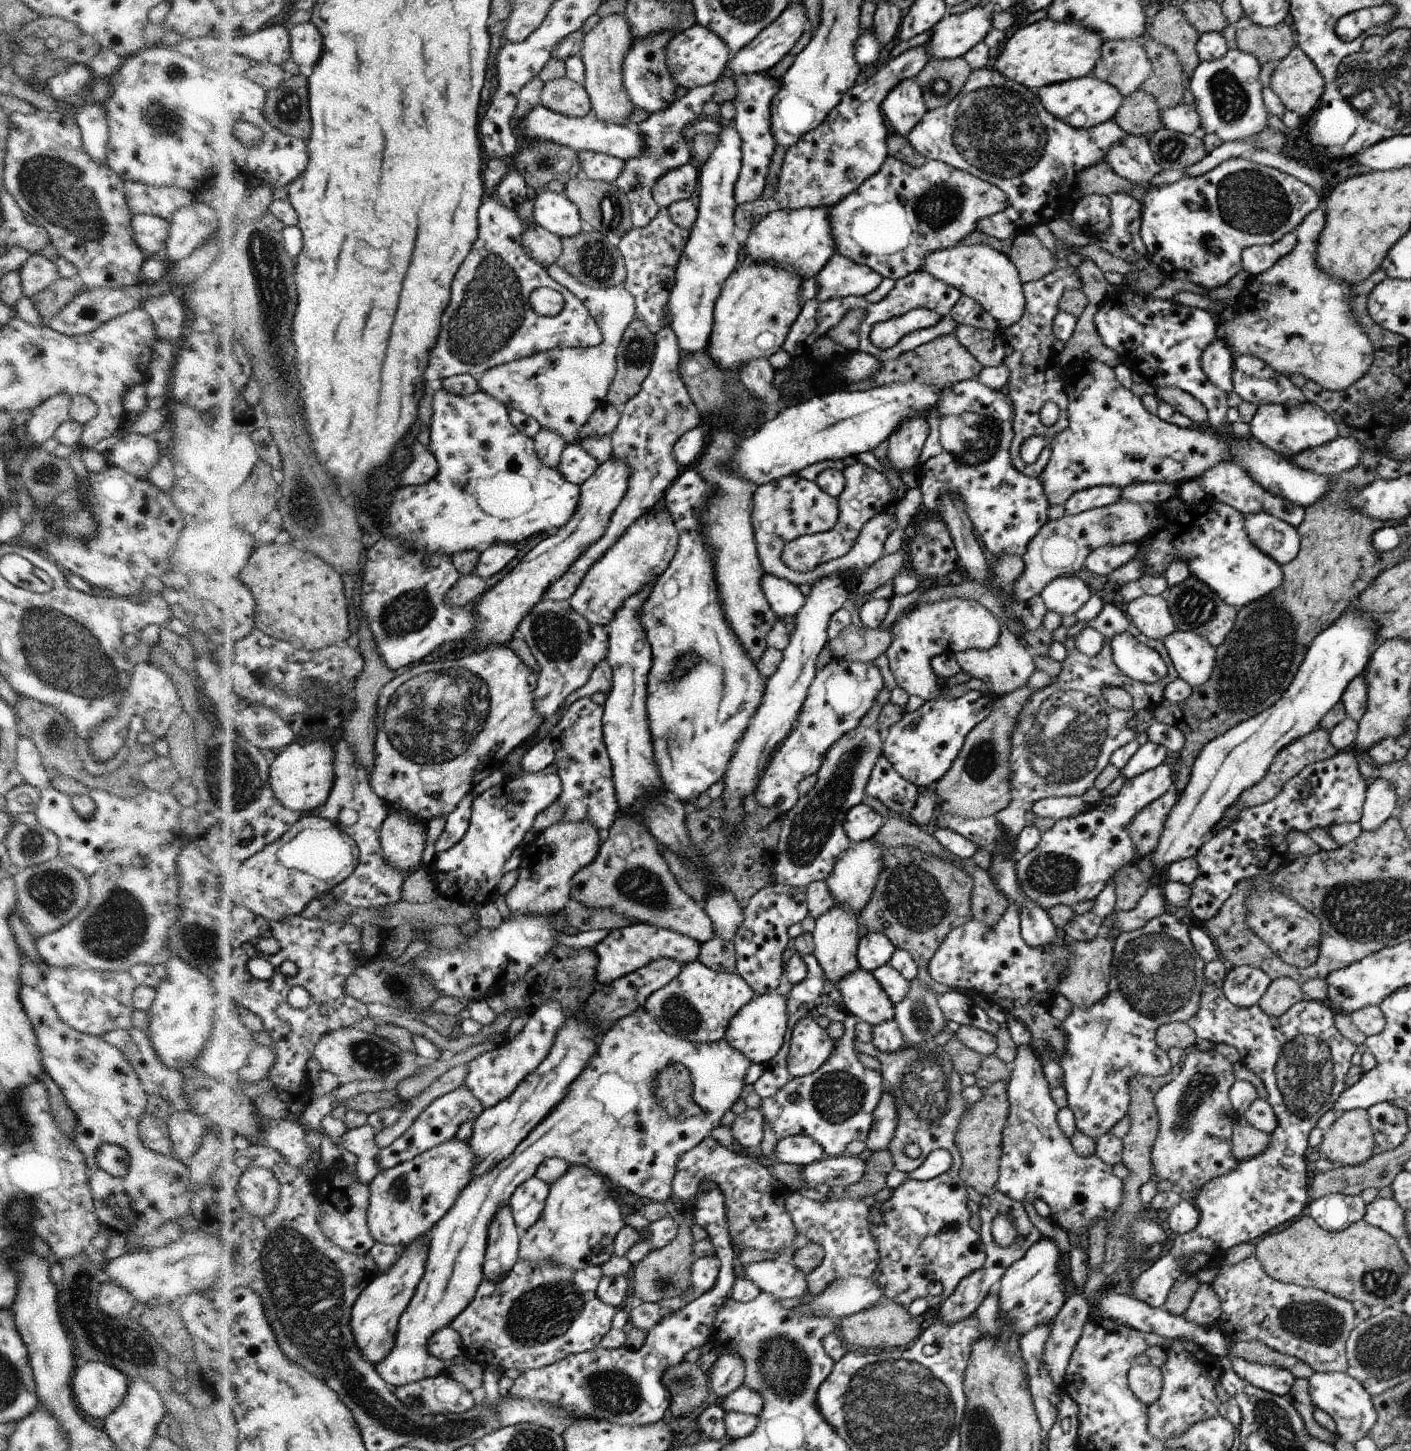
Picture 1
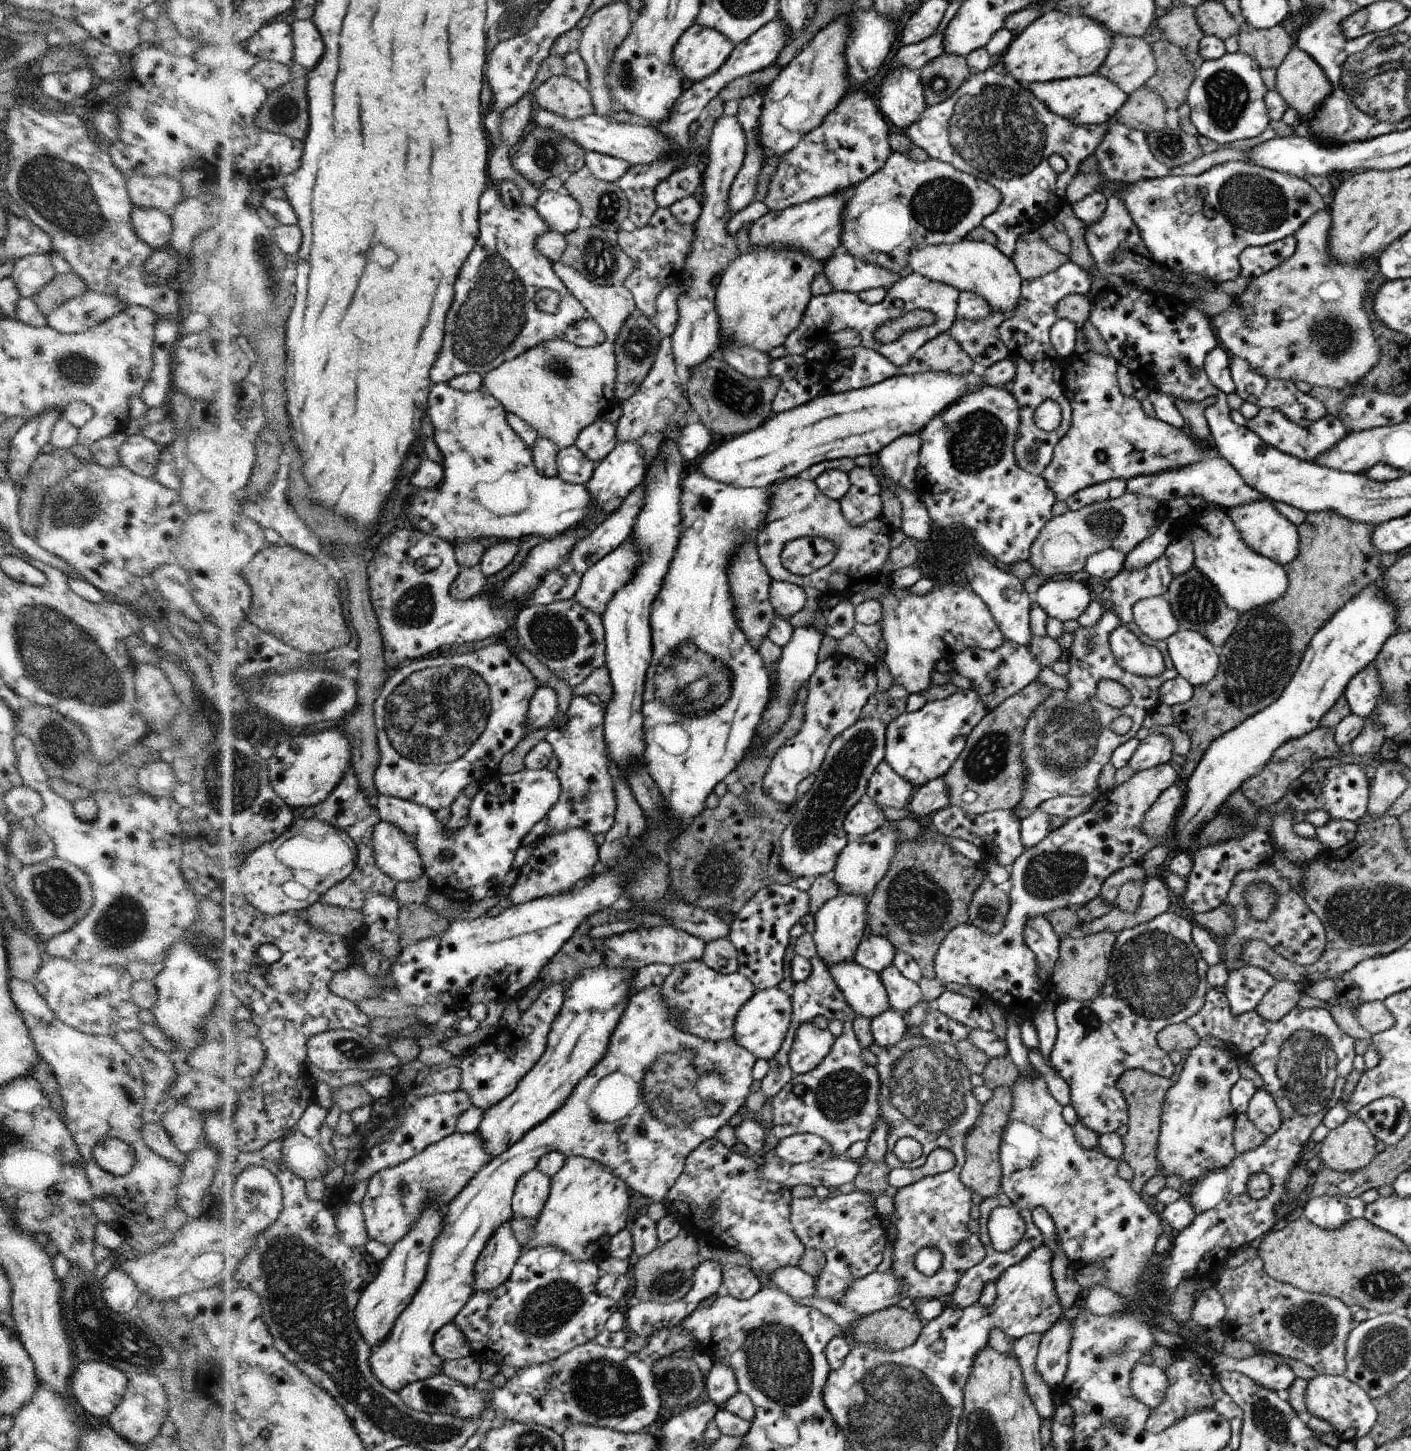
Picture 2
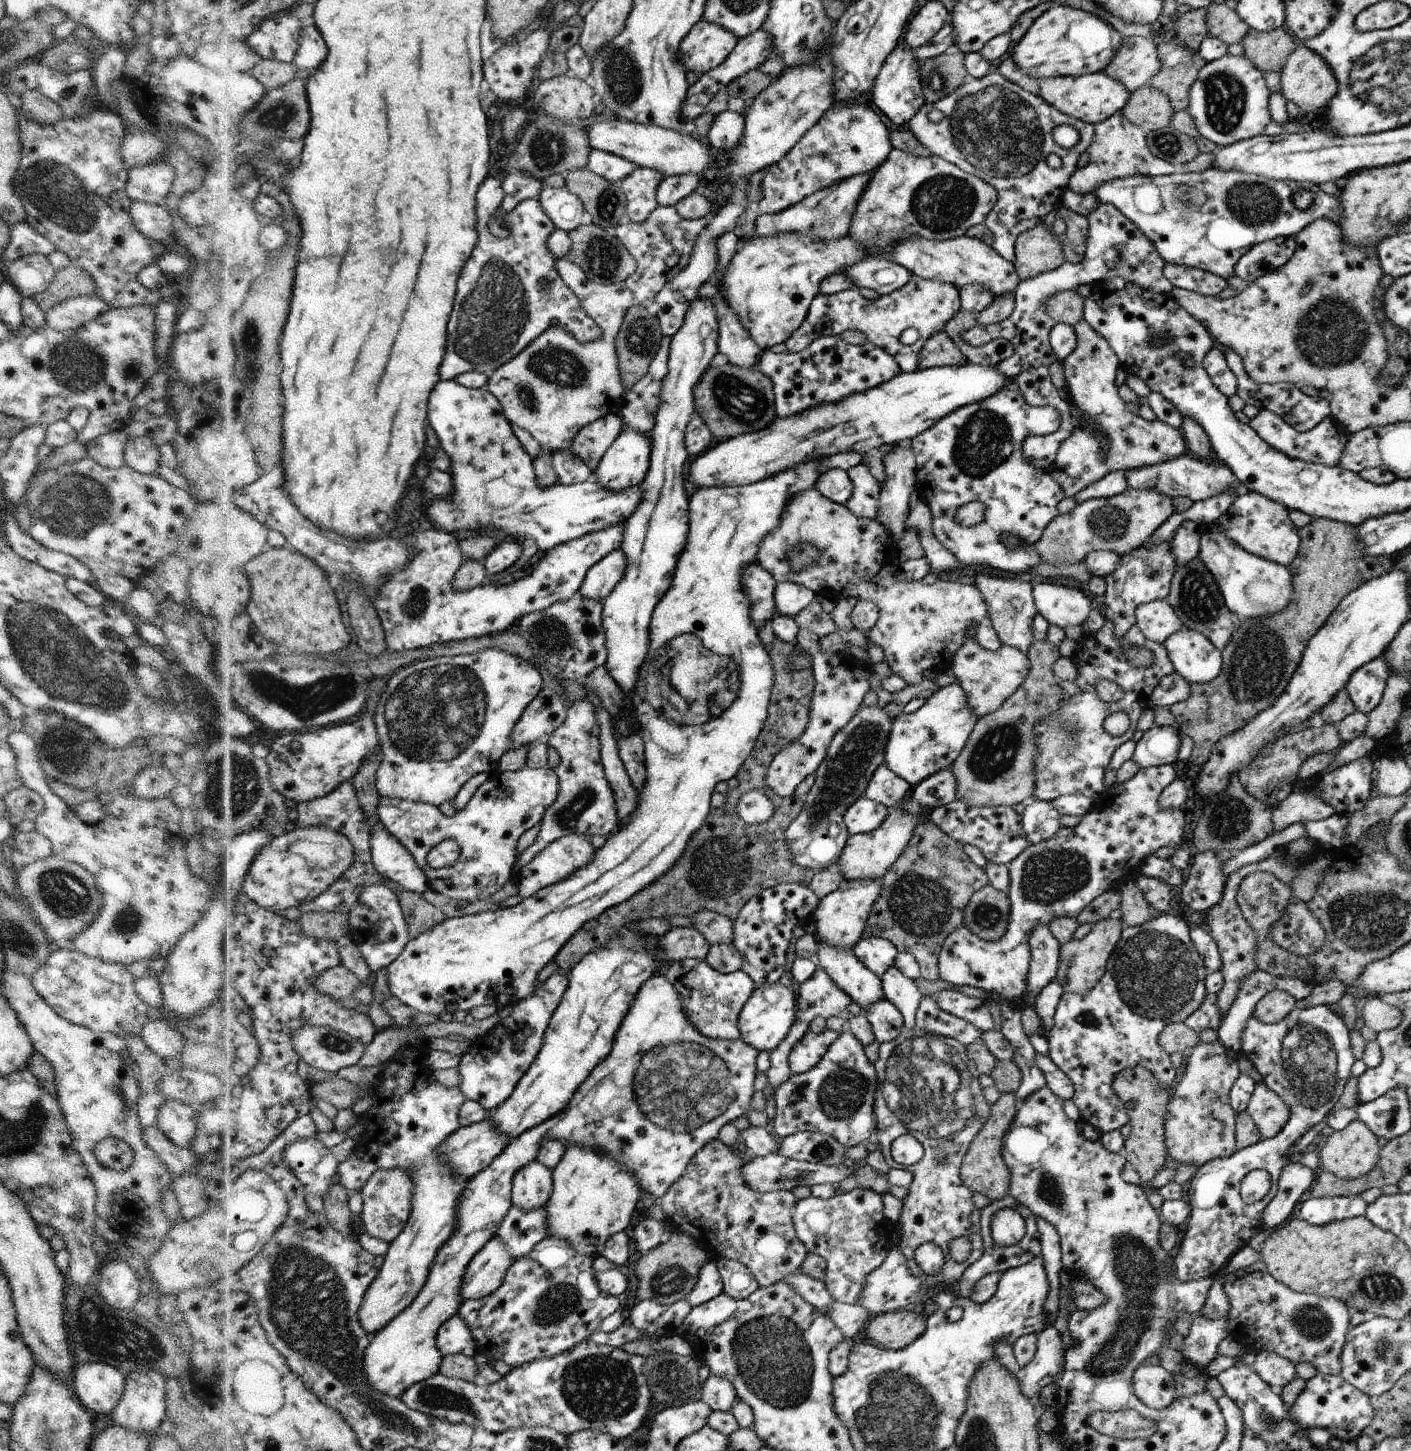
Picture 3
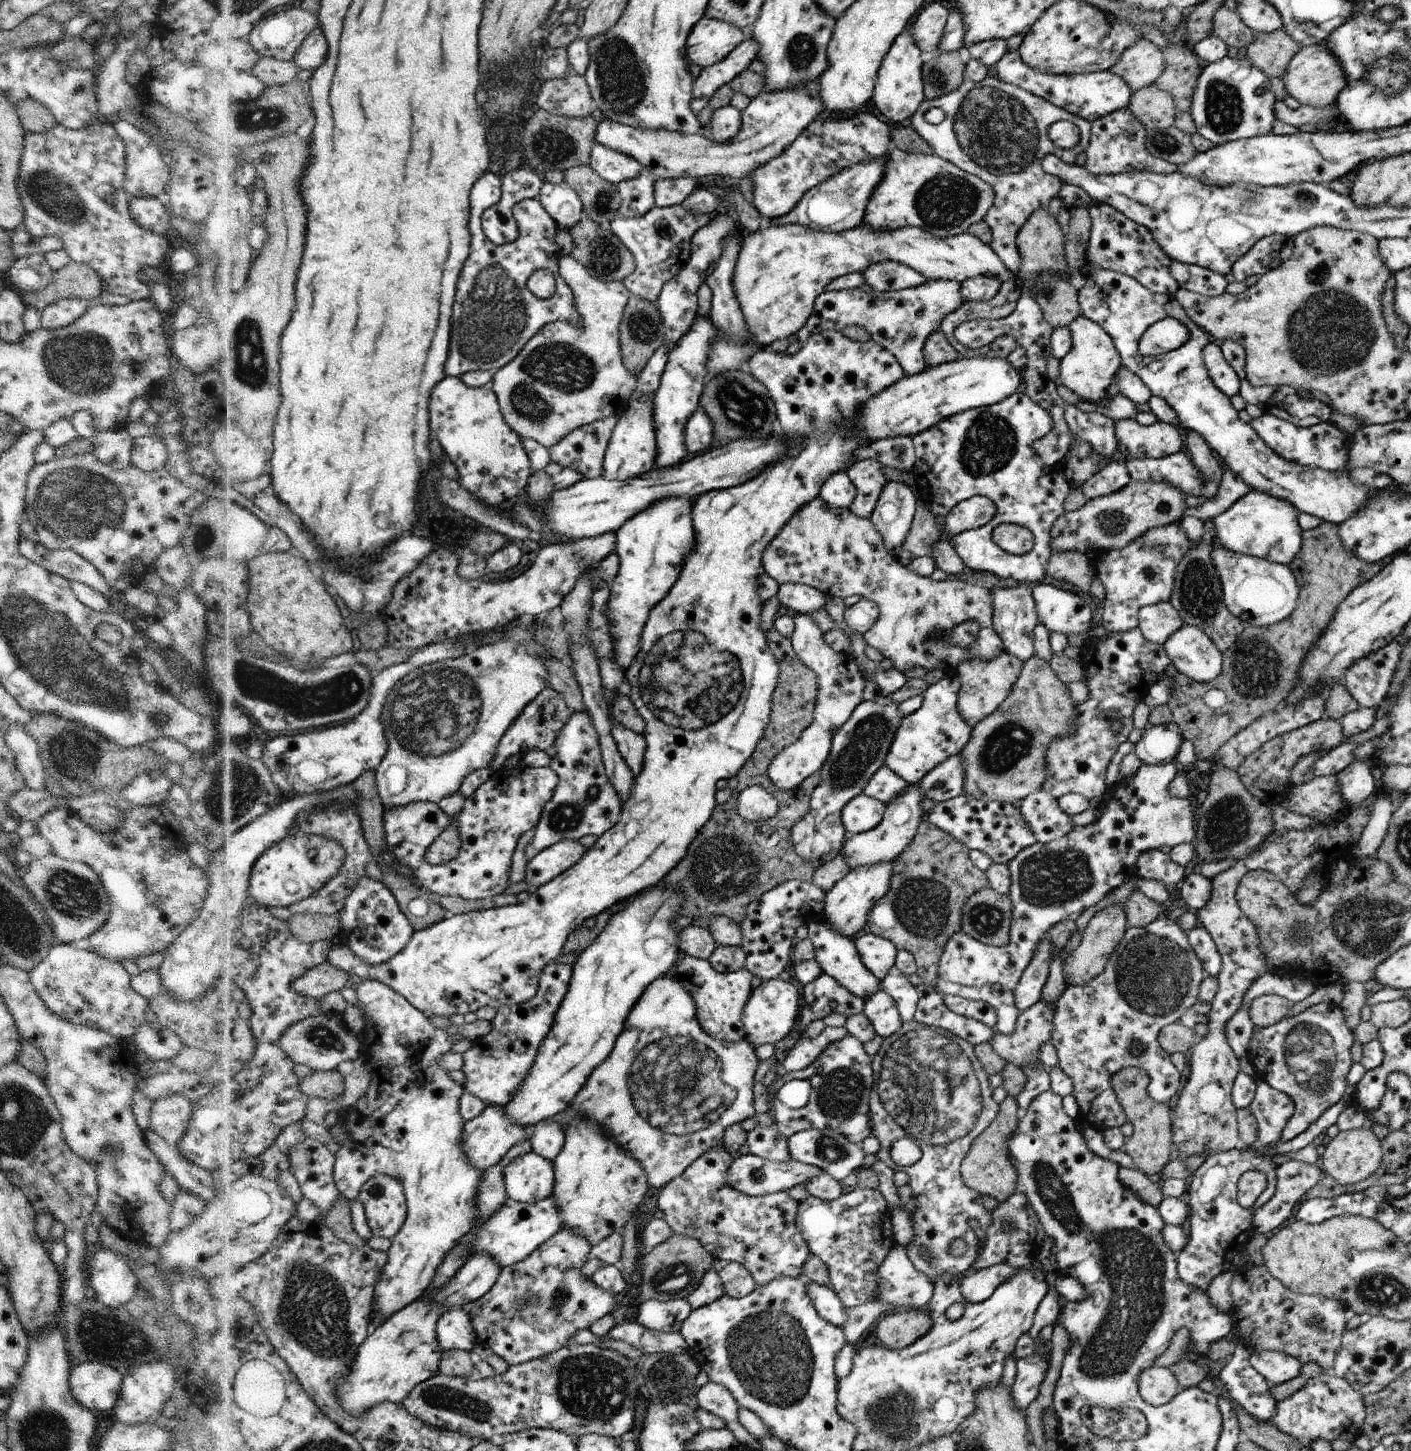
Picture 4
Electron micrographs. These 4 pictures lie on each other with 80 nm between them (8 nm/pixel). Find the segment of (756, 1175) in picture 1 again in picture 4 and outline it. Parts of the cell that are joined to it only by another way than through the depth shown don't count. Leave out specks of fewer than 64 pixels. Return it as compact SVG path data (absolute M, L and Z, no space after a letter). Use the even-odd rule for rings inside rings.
M725 1146L707 1150L680 1177L664 1186L658 1198L659 1209L664 1212L663 1218L676 1234L697 1238L710 1254L714 1254L714 1258L737 1262L746 1267L758 1287L768 1285L770 1281L780 1277L802 1278L804 1264L811 1252L796 1225L800 1202L785 1192L754 1196L735 1189L727 1181L728 1158L730 1153L726 1151Z

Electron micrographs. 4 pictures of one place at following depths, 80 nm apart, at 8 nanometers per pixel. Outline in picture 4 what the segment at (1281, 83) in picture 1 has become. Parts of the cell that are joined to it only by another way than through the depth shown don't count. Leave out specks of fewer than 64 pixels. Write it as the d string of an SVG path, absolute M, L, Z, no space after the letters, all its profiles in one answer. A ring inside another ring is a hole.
M1308 45L1292 58L1283 75L1287 94L1301 105L1324 108L1334 106L1338 93L1345 88L1346 77L1341 64L1331 52L1322 45Z

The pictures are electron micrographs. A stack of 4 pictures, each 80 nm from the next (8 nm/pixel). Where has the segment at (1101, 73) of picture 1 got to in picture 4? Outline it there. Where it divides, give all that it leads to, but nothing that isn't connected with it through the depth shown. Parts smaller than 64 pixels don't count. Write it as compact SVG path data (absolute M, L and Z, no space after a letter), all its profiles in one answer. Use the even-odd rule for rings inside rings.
M1138 39L1109 71L1125 79L1133 92L1136 92L1154 84L1165 66L1164 51L1148 39Z

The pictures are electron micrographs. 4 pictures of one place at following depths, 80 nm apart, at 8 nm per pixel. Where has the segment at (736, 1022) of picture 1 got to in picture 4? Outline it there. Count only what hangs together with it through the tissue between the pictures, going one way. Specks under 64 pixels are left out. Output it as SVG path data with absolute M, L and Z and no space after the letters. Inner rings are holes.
M776 977L769 981L759 982L752 990L752 996L749 997L748 1004L744 1008L742 1022L746 1040L756 1047L780 1042L792 1032L792 1028L799 1021L801 1003L800 985L796 981L784 982Z

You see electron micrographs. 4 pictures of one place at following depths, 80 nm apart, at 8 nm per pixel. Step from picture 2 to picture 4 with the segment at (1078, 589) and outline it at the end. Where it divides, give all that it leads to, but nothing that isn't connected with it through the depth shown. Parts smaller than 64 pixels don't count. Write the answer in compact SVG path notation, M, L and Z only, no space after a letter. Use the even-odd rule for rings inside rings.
M1044 583L1034 584L1032 590L1037 619L1049 628L1050 633L1059 632L1068 637L1093 628L1092 610L1078 593Z

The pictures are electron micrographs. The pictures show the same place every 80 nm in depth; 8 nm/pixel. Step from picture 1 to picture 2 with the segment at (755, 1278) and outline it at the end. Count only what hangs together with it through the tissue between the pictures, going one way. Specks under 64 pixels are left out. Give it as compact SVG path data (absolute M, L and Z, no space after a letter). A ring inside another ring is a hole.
M797 1266L776 1269L771 1274L769 1282L767 1286L778 1287L796 1300L815 1295L815 1278Z

